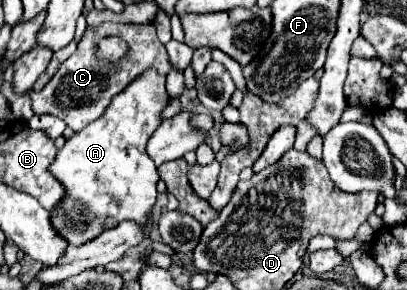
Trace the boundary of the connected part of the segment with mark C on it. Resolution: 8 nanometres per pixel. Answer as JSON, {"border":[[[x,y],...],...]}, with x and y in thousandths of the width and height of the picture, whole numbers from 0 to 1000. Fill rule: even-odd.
{"border":[[[256,79],[236,100],[211,100],[192,169],[147,224],[138,259],[103,314],[79,314],[79,376],[84,390],[128,390],[162,417],[177,452],[201,452],[221,417],[241,410],[256,376],[270,362],[275,334],[305,314],[339,259],[349,259],[364,231],[388,238],[388,252],[408,259],[418,245],[418,210],[408,162],[383,128],[383,93],[373,79],[359,86],[290,86]],[[246,128],[295,128],[314,148],[314,197],[295,210],[295,224],[256,224],[256,210],[236,210],[236,155]]]}

